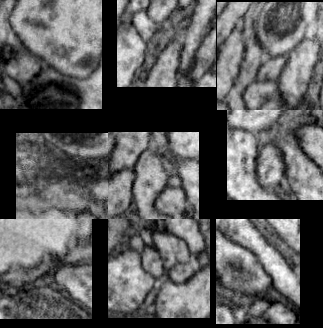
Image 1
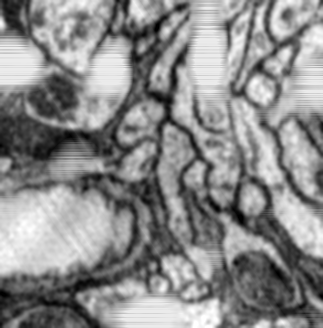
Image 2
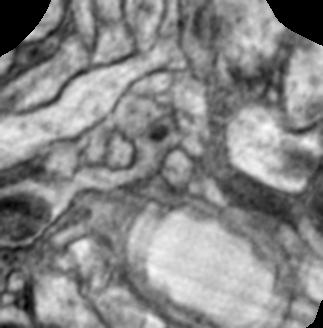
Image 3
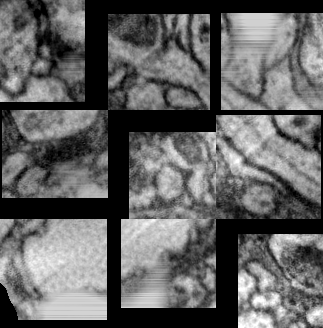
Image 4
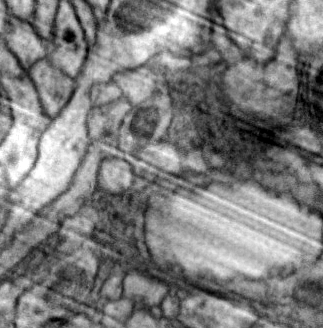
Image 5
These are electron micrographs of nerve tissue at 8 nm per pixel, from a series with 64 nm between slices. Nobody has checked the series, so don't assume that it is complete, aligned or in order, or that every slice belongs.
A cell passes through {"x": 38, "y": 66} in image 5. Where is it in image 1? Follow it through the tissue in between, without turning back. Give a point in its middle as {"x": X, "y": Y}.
{"x": 258, "y": 92}

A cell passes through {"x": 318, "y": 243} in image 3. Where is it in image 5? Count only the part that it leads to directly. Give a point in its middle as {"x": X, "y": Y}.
{"x": 301, "y": 138}

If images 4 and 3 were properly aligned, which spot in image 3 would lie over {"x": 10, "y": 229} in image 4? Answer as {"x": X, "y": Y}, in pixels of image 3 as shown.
{"x": 290, "y": 270}

